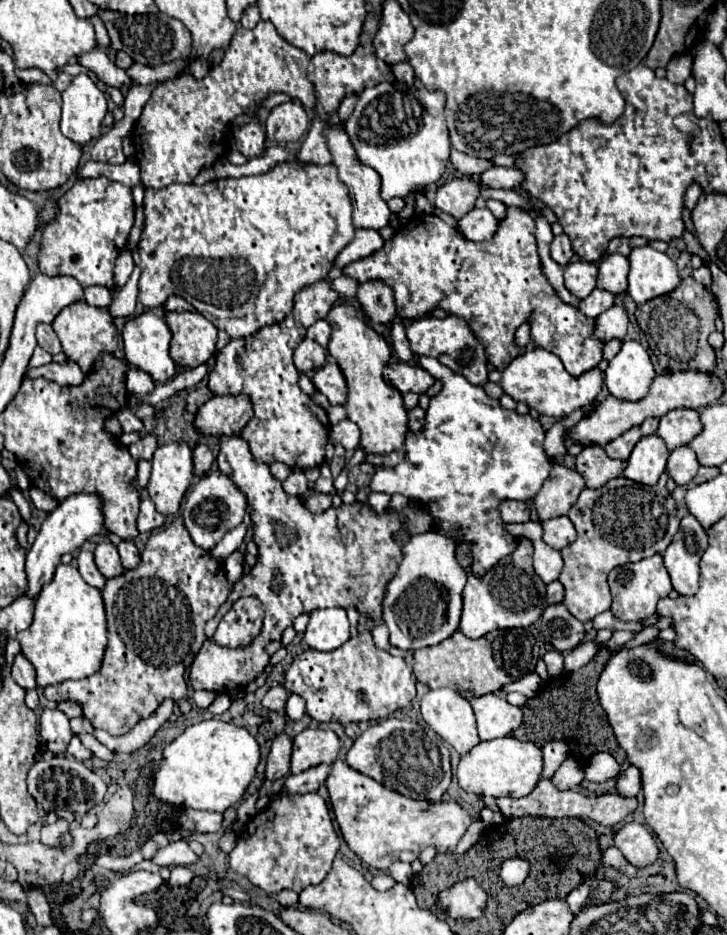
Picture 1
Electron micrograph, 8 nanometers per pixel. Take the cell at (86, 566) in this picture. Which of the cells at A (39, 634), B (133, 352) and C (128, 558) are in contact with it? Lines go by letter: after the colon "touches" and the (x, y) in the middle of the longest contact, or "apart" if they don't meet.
A: touches (84, 579)
B: apart
C: apart

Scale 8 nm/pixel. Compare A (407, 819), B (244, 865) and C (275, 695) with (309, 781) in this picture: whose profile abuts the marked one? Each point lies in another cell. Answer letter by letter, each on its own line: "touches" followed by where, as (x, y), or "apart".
A: touches (329, 774)
B: touches (299, 793)
C: apart

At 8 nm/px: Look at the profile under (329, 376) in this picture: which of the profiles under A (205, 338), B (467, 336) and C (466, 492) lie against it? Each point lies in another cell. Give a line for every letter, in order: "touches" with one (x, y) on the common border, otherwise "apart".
A: apart
B: apart
C: apart

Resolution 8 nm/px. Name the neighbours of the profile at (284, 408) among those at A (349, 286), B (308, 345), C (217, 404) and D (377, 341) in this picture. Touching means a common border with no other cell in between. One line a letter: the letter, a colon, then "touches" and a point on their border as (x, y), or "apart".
A: touches (338, 292)
B: touches (292, 355)
C: touches (251, 401)
D: touches (331, 307)

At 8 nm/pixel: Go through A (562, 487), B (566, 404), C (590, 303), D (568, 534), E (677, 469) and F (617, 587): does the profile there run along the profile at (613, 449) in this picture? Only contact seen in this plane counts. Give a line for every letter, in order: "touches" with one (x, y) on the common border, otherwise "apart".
A: apart
B: apart
C: apart
D: apart
E: apart
F: apart

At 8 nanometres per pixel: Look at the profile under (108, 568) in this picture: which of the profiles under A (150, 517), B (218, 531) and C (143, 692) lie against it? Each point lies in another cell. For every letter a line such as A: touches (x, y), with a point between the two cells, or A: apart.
A: apart
B: apart
C: touches (116, 575)

